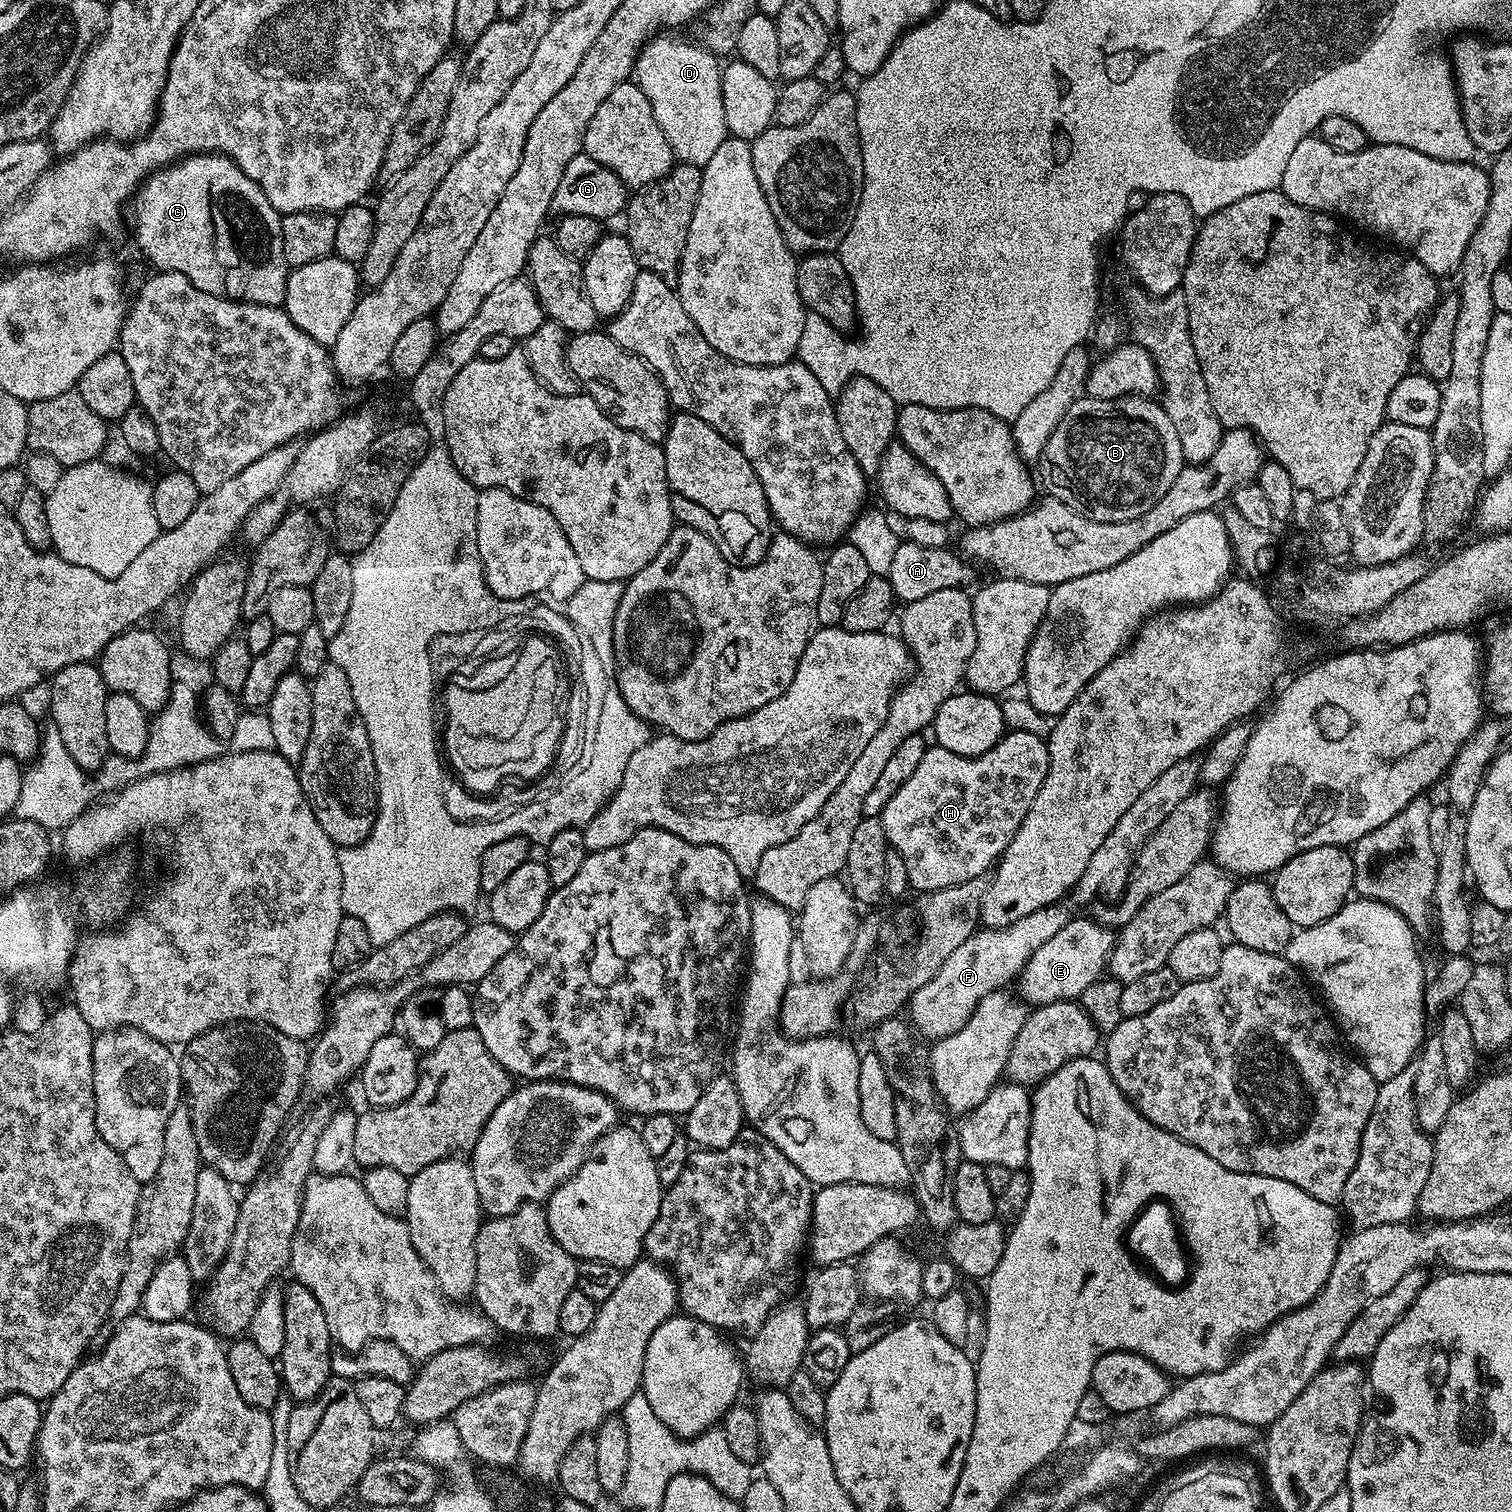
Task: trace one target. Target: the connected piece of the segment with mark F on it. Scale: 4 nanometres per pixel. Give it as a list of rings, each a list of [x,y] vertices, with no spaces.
[[[1057,902],[1048,908],[1034,910],[1034,914],[1026,914],[1026,918],[1018,918],[1005,928],[985,928],[973,932],[946,962],[912,995],[906,1005],[906,1016],[917,1037],[928,1042],[941,1040],[944,1036],[954,1034],[966,1026],[966,1022],[974,1014],[978,1002],[986,998],[986,994],[995,992],[1015,981],[1026,962],[1049,938],[1054,938],[1062,926],[1070,919],[1070,912],[1064,909],[1063,903]]]

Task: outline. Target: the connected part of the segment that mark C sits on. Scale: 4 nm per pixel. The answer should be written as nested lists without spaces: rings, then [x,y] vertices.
[[[219,154],[185,156],[183,160],[178,160],[175,164],[157,168],[137,188],[136,195],[130,201],[130,224],[132,220],[132,228],[136,231],[136,244],[140,247],[141,254],[153,264],[153,269],[161,272],[186,274],[186,278],[190,278],[190,282],[194,282],[194,286],[198,286],[198,290],[202,290],[206,294],[225,296],[228,300],[242,300],[245,304],[261,304],[271,308],[279,308],[283,305],[286,298],[286,282],[288,281],[288,273],[290,271],[282,250],[280,217],[281,213],[277,212],[274,206],[270,206],[266,194],[262,194],[260,185],[255,184],[229,156]]]

